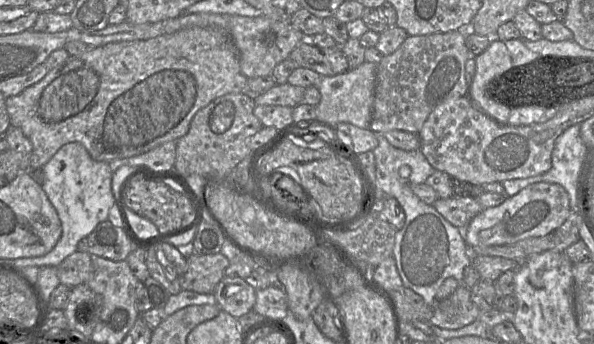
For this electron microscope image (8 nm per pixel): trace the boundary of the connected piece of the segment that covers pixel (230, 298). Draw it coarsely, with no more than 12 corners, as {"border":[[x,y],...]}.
{"border":[[224,276],[214,295],[235,318],[251,311],[256,290],[242,278]]}

